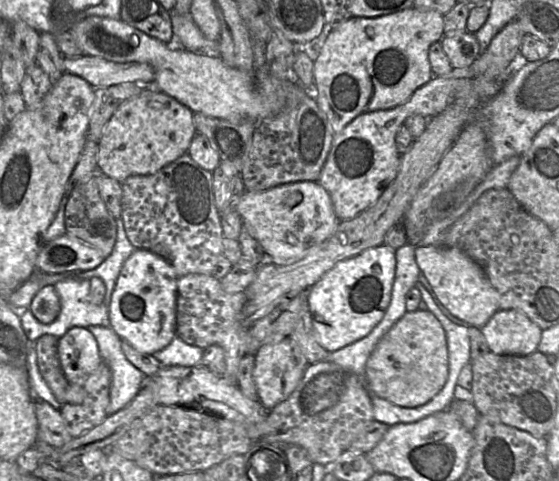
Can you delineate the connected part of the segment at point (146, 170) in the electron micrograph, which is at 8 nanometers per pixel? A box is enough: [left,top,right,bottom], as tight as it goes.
[98,89,196,181]

